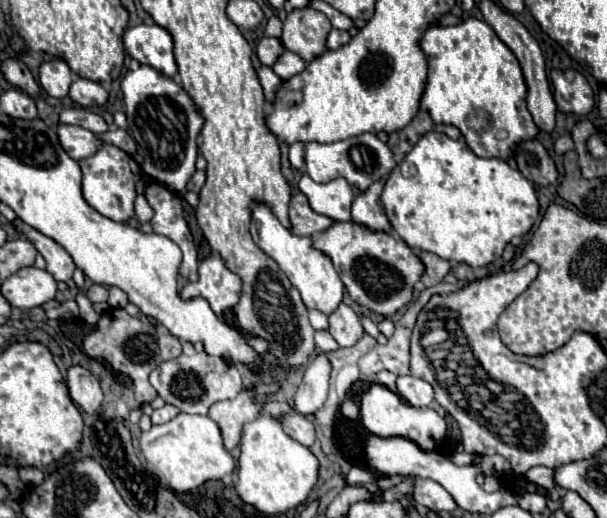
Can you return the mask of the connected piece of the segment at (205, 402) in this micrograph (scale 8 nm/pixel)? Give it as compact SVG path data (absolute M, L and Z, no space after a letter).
M183 343L183 353L177 359L161 363L151 373L149 381L165 403L175 405L183 413L197 415L205 415L213 403L233 399L243 389L241 375L235 365L225 363L221 357L211 357L205 351L195 351L193 343Z

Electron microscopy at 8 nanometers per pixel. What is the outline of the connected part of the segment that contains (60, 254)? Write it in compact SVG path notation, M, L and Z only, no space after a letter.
M21 219L13 221L15 229L25 233L25 237L35 245L35 249L45 257L47 261L47 271L55 277L55 281L69 281L73 277L73 271L75 271L75 263L71 259L71 255L57 243L53 241L51 237L35 231L33 227L25 225Z

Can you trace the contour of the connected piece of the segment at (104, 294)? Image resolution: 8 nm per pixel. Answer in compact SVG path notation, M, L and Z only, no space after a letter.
M91 285L89 289L87 289L87 297L91 299L91 303L105 303L107 301L107 297L109 297L109 291L107 291L107 287L105 285Z

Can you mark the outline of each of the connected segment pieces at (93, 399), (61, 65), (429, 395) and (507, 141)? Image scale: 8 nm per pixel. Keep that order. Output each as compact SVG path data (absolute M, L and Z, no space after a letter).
M73 365L67 371L67 387L71 399L87 413L95 415L101 409L103 403L103 389L97 381L97 377L79 365Z
M55 59L41 65L39 83L51 97L57 97L57 99L67 97L71 81L73 81L73 73L63 59Z
M405 375L405 377L399 377L397 379L397 389L399 389L399 395L413 407L429 407L431 401L433 401L433 387L419 379L419 377L413 377L413 375Z
M471 17L455 27L431 27L423 35L421 47L429 61L427 89L421 97L421 109L427 111L435 123L455 125L475 155L507 161L513 157L515 145L519 145L519 141L531 141L539 137L541 131L527 111L527 85L521 65L511 49L491 29L491 25Z

